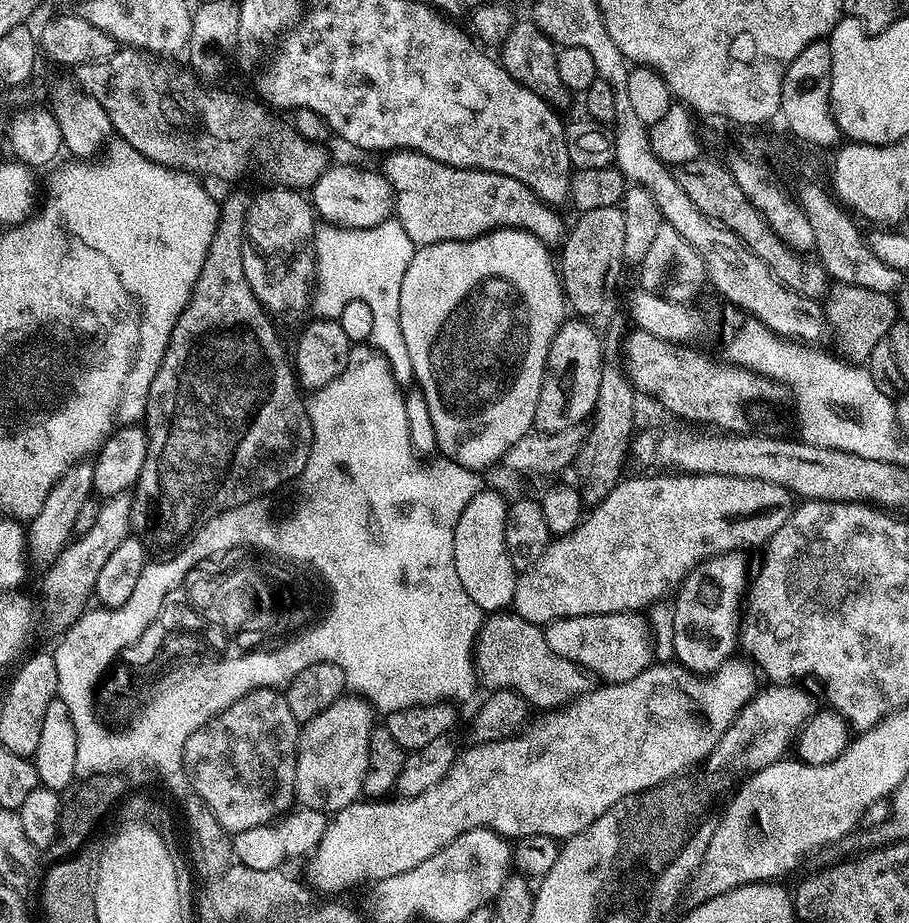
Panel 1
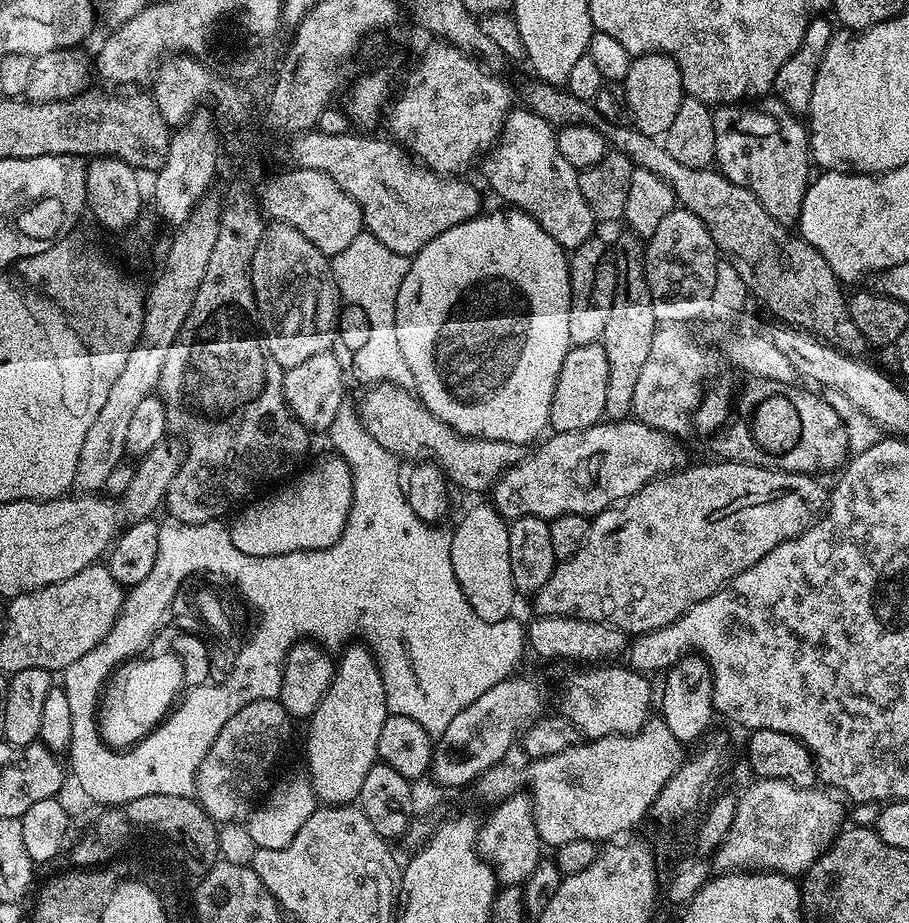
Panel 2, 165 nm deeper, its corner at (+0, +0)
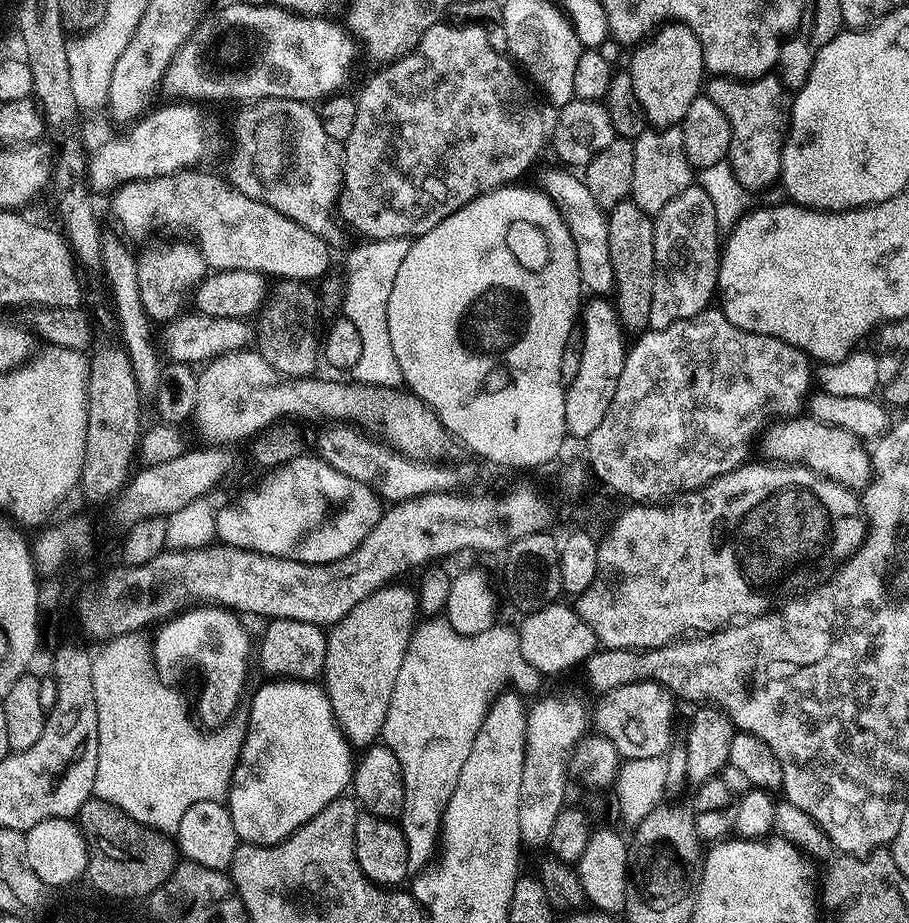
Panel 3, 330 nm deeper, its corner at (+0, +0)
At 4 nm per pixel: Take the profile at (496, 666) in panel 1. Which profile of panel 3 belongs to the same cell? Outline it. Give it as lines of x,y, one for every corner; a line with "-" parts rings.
639,680
630,686
618,686
603,693
596,704
594,728
605,736
625,761
663,756
672,744
672,703
674,697
663,684
652,680

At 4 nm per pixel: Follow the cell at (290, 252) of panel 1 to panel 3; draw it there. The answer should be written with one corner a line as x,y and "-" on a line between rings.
280,278
271,285
264,301
263,308
258,313
258,351
261,356
274,366
274,370
284,378
299,378
311,376
317,370
316,363
322,360
322,324
320,328
320,300
311,283
303,280
288,280

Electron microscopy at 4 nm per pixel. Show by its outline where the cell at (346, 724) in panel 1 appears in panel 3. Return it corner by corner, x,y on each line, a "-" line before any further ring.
393,582
385,587
378,589
374,594
370,594
366,598
362,598
362,602
358,602
358,606
354,606
354,610
350,610
350,614
346,614
346,618
342,618
337,624
331,625
327,629
328,649
326,650
326,662
322,673
322,687
328,693
328,701
332,707
332,718
335,727
341,732
349,745
356,750
364,750
369,746
377,743
381,739
384,731
384,723
386,722
386,714
390,710
390,698
394,694
394,682
398,682
398,670
402,670
402,658
406,654
408,644
412,640
412,633
418,623
418,596
415,591
412,592
408,588
403,588
400,582

